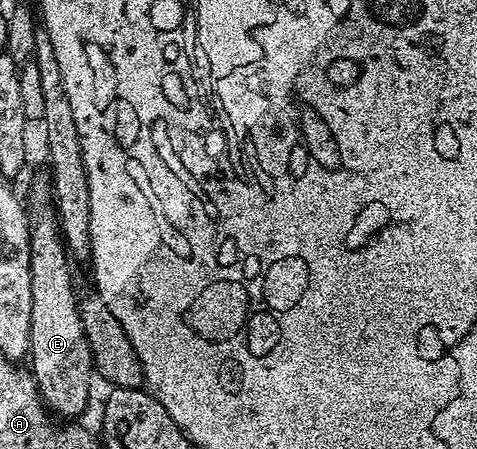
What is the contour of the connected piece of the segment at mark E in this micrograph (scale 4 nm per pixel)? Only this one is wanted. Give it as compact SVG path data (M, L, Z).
M46 180L31 185L29 222L29 284L33 290L33 308L29 310L29 372L35 378L44 405L56 418L79 419L91 397L93 366L89 341L81 327L77 292L71 283L69 254L59 232L51 187Z

